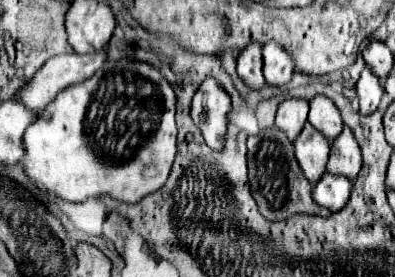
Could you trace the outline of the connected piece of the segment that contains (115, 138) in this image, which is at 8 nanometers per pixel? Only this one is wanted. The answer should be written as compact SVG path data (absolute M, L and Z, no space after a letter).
M106 60L86 82L62 90L36 122L24 132L24 174L30 182L62 202L84 202L96 196L110 196L120 202L140 202L168 180L176 156L176 96L166 78L150 64L134 60Z

